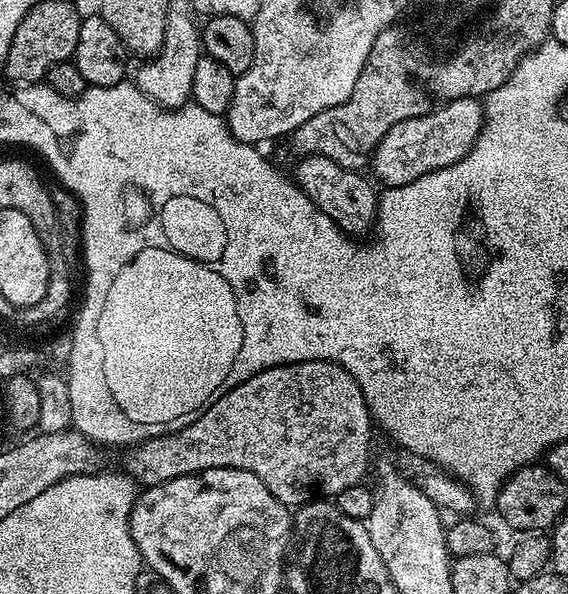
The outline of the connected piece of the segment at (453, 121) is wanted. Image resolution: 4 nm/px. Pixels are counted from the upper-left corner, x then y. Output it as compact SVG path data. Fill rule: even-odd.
M475 96L449 100L426 114L406 118L390 126L382 142L376 144L370 161L371 175L384 188L393 188L406 186L406 182L414 182L414 178L422 178L422 174L452 166L472 149L482 125L484 106Z

